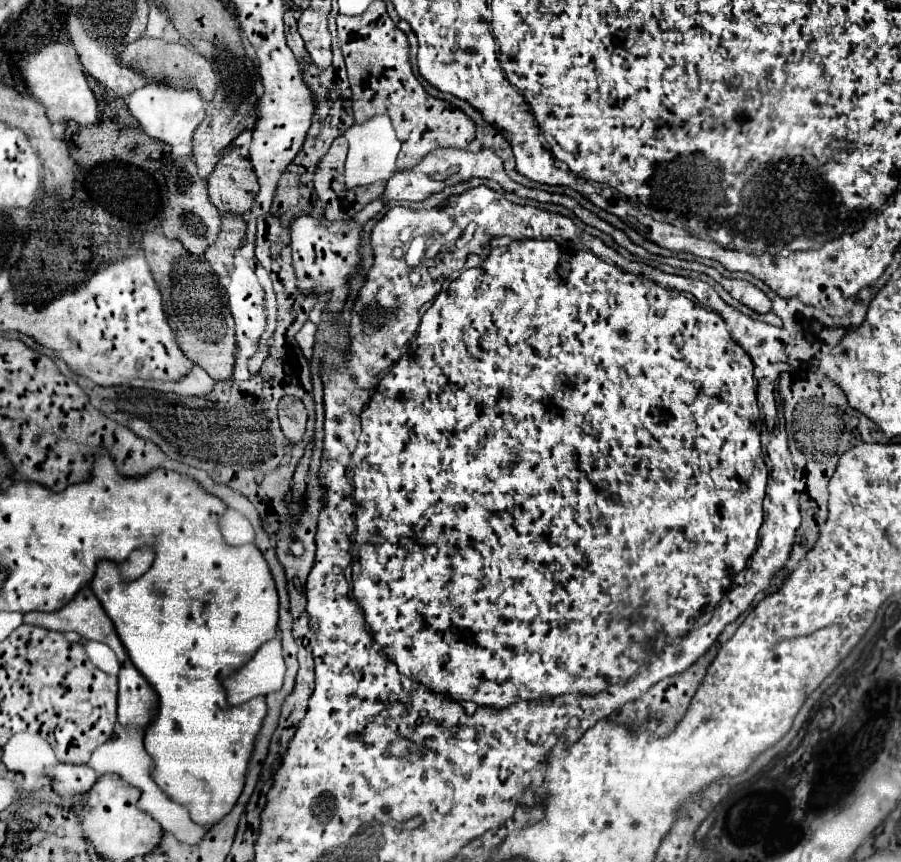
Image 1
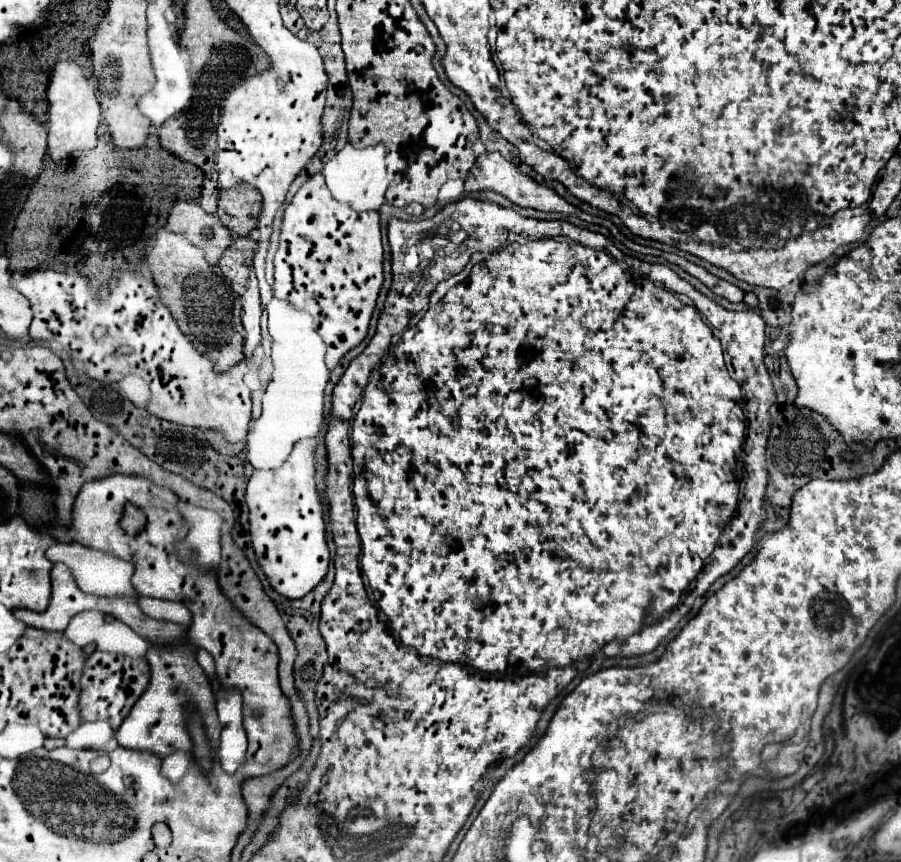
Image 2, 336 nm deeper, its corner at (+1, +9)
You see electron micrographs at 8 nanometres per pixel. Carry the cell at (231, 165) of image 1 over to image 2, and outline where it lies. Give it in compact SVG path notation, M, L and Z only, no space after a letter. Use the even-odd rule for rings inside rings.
M238 183L228 191L220 191L218 219L232 231L234 237L248 237L256 229L262 213L260 191L252 185Z

